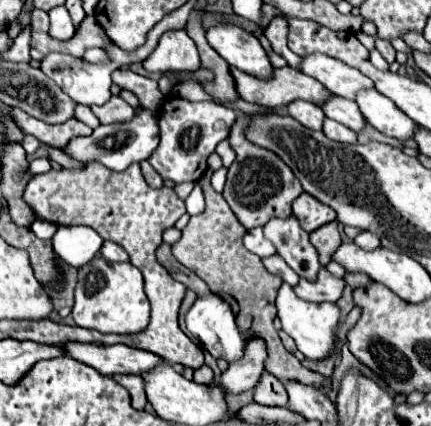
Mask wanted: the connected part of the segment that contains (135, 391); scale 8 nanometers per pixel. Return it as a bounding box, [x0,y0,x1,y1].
[112,375,148,409]

